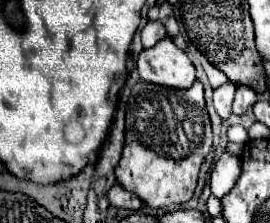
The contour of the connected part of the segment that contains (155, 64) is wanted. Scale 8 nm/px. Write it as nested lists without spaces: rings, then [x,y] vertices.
[[[163,38],[153,48],[143,50],[137,60],[137,70],[141,80],[169,88],[185,90],[195,82],[195,66],[171,38]]]

